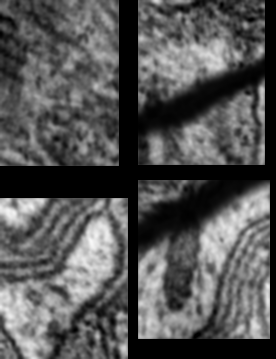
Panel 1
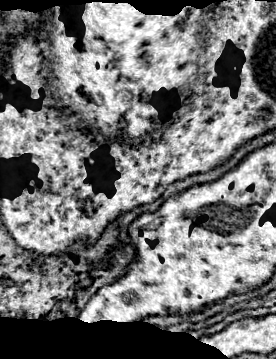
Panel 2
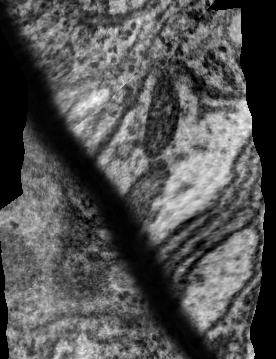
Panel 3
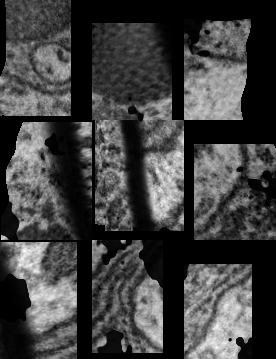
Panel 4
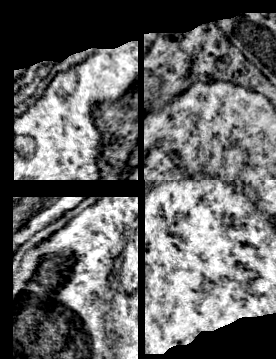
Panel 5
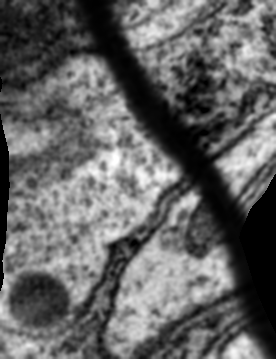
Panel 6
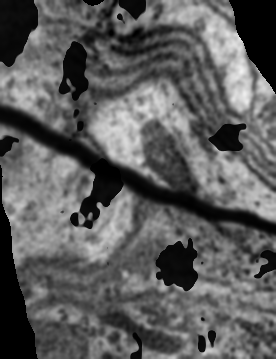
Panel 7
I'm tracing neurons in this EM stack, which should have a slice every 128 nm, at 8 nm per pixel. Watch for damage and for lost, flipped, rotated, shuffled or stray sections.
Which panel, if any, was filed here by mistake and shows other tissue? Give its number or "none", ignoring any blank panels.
none

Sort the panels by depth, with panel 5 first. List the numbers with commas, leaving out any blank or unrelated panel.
5, 2, 6, 7, 3, 1, 4

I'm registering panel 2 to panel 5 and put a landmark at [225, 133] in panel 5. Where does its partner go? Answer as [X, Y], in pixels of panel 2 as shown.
[47, 219]

